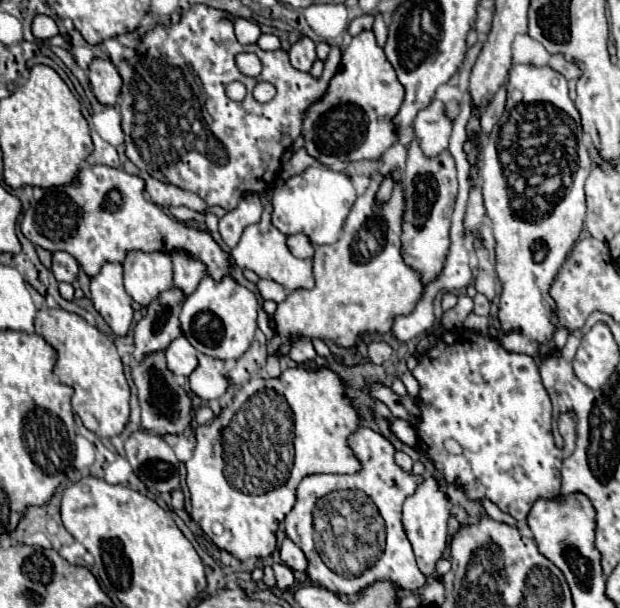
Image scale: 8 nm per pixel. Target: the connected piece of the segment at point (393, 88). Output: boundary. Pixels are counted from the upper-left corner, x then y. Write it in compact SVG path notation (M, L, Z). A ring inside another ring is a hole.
M363 30L343 50L341 66L329 80L325 94L303 114L301 134L305 150L325 166L333 166L337 162L379 160L381 154L397 140L391 120L401 102L403 86L397 82L393 66L387 62L373 30Z

